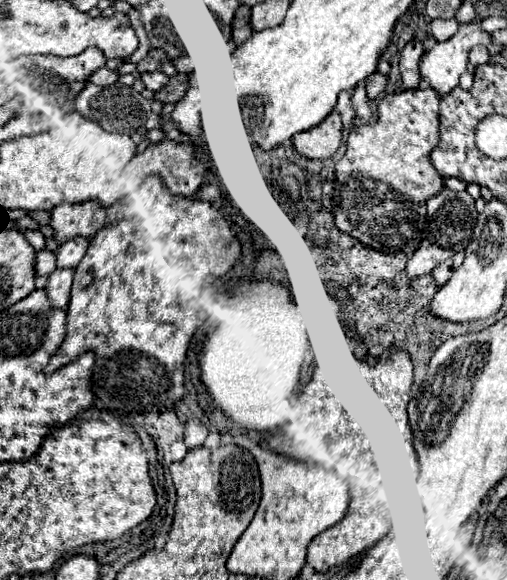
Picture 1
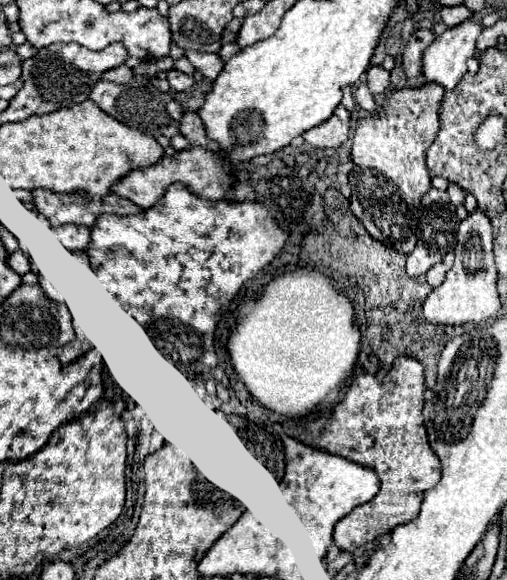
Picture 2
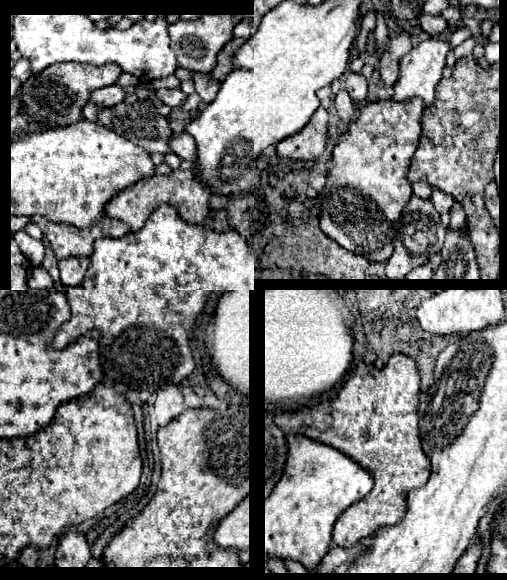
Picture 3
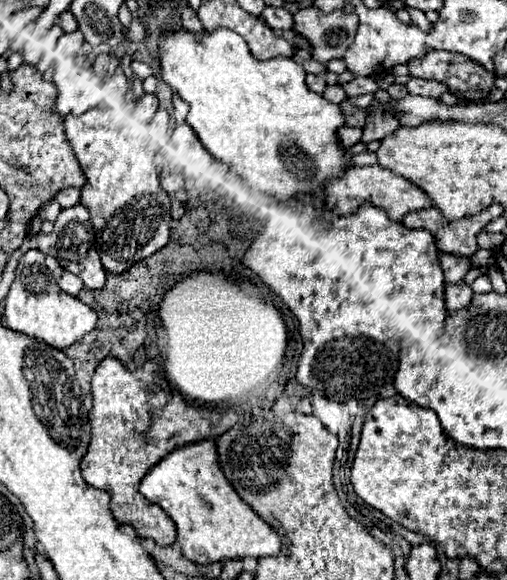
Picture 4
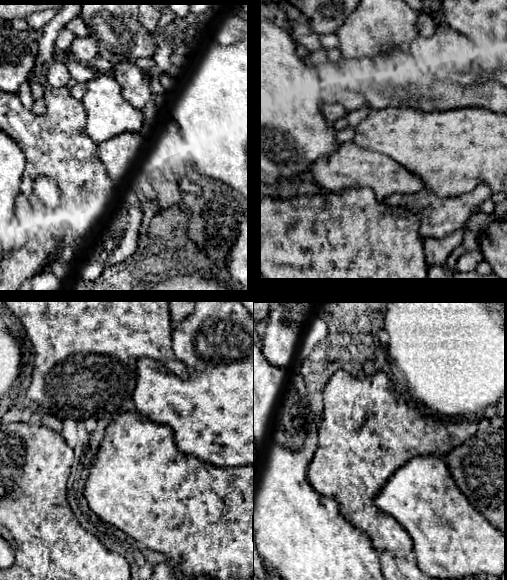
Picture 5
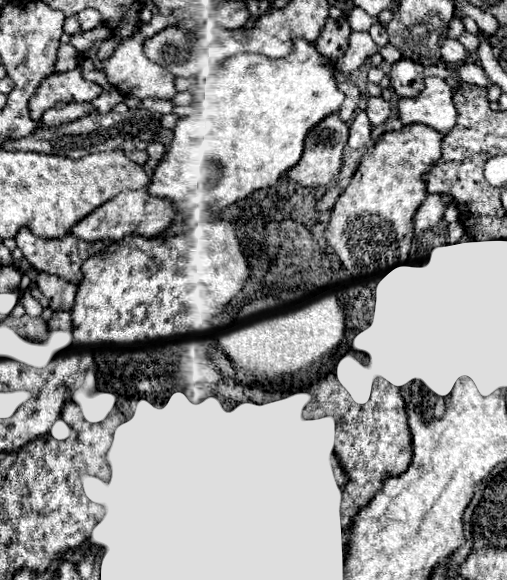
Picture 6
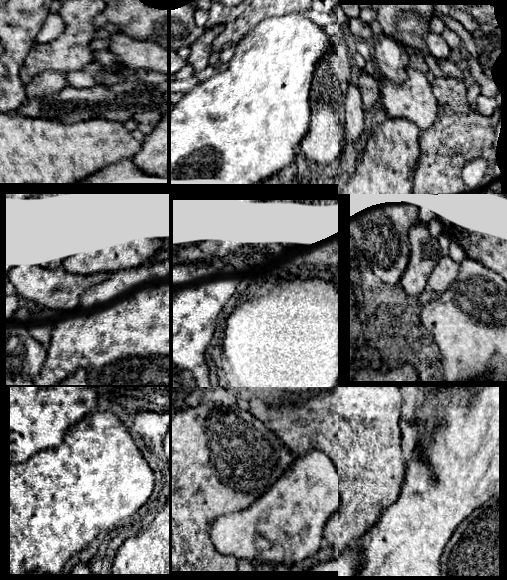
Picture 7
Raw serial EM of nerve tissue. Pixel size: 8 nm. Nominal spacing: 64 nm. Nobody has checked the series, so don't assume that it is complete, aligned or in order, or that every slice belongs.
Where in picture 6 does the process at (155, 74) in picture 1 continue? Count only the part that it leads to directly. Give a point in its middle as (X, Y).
(157, 106)

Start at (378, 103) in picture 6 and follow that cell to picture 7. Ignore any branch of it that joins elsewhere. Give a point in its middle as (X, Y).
(369, 88)

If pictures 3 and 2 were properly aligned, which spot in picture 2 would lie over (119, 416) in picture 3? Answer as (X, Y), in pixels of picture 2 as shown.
(110, 440)

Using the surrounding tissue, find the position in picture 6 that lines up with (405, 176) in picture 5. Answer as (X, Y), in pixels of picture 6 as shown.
(97, 218)

